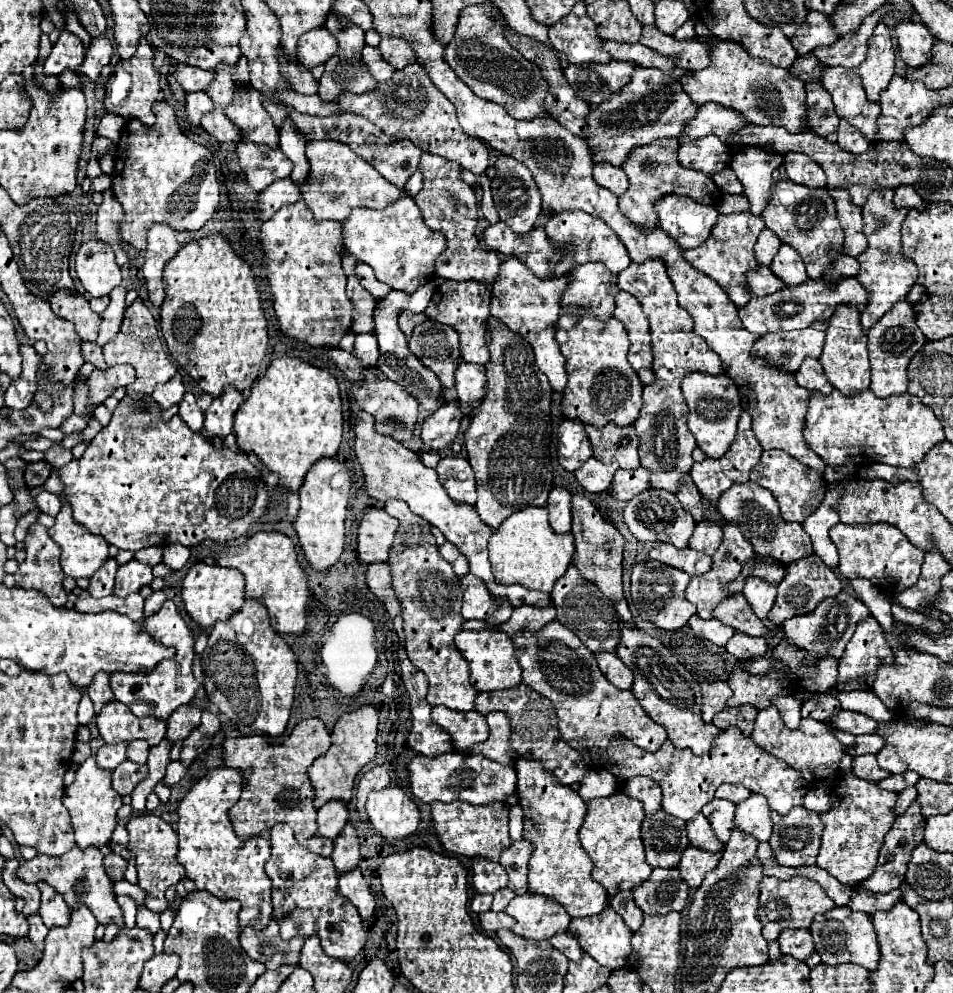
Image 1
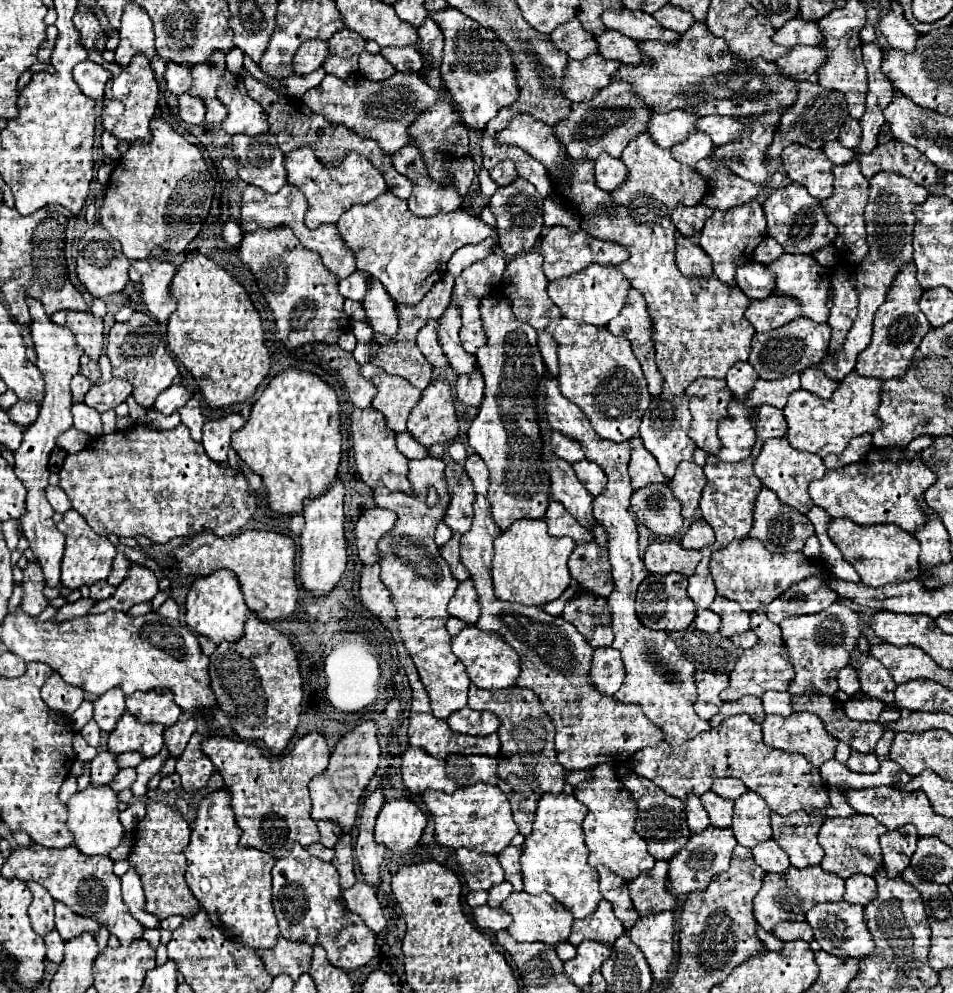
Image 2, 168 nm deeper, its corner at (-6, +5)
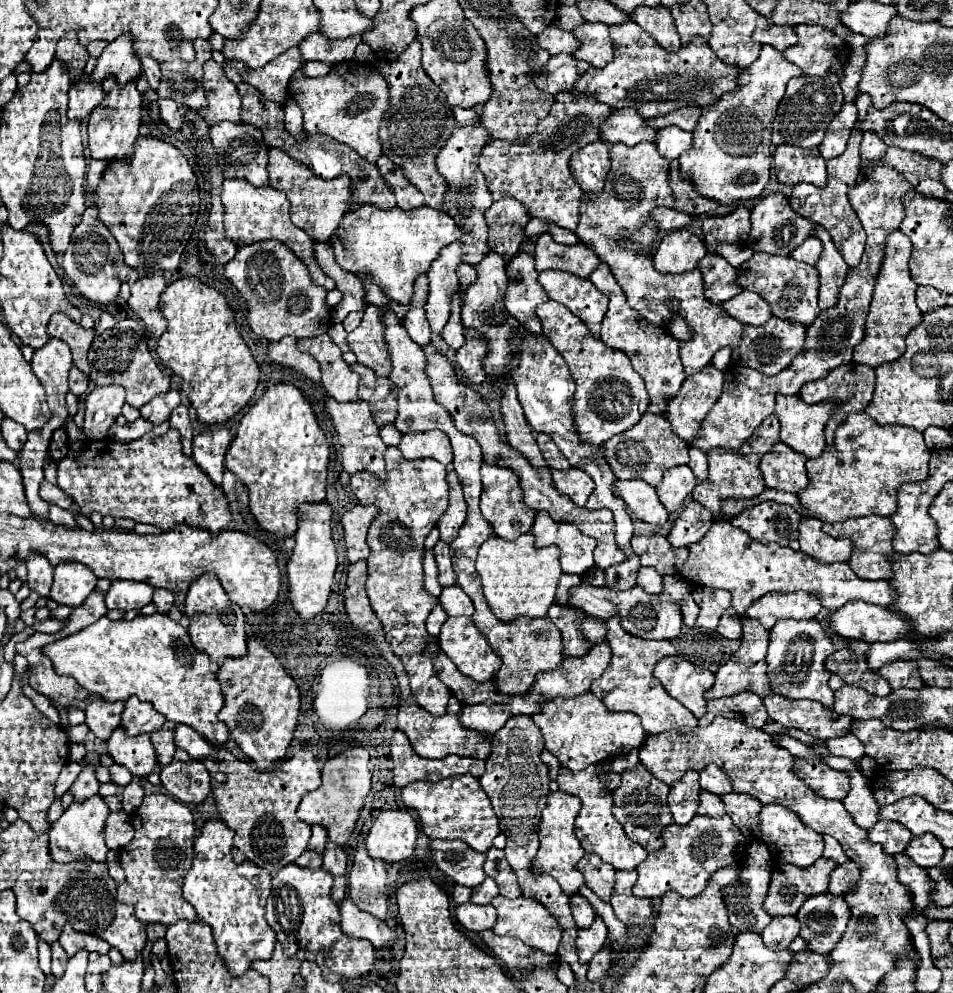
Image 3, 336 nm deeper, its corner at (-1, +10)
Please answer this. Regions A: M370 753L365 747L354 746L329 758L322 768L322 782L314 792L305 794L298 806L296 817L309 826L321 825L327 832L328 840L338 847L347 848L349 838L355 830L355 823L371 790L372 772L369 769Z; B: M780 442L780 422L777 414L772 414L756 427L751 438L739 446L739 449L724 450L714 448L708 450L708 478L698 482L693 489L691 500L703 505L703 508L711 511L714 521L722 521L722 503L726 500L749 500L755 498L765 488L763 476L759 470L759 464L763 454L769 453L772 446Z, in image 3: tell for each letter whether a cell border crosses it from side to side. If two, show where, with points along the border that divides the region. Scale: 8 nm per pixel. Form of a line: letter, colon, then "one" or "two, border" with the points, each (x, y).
A: one
B: one

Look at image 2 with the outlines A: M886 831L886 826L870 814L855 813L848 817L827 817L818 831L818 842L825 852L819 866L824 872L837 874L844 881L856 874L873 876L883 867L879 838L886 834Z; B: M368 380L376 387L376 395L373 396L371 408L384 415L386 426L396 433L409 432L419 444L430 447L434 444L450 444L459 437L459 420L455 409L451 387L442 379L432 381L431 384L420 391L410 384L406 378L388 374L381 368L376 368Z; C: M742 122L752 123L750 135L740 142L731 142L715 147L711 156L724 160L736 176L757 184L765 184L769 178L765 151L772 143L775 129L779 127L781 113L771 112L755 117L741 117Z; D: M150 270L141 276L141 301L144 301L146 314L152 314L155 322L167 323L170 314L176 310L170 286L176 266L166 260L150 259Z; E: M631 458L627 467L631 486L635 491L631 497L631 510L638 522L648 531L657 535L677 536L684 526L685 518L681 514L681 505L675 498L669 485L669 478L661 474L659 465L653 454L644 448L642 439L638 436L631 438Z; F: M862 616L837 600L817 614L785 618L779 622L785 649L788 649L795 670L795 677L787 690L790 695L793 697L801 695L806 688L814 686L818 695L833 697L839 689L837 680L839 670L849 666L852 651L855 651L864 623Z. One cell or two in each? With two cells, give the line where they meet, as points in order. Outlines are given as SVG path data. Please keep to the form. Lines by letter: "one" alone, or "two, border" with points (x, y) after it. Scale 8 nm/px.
A: one
B: two, border (422, 391), (419, 400), (409, 412), (406, 420), (407, 430)
C: one
D: one
E: two, border (668, 483), (653, 482), (639, 487), (635, 491)
F: one

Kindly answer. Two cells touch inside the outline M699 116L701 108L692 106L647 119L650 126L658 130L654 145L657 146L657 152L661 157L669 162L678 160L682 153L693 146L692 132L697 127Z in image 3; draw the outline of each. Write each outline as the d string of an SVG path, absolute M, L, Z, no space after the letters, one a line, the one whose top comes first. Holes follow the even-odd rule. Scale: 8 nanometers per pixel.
M692 106L676 109L675 112L663 116L650 117L647 121L655 130L673 125L685 131L693 132L697 127L699 116L701 116L701 108Z
M673 125L663 127L663 129L658 129L654 145L657 146L659 155L671 162L678 160L682 153L693 146L693 135L692 132Z

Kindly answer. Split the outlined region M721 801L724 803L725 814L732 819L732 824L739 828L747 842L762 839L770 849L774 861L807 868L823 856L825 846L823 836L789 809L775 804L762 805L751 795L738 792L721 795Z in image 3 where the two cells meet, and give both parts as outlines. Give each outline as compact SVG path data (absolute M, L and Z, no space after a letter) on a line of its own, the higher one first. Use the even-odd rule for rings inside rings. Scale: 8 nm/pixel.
M730 792L721 795L724 803L725 814L732 819L732 824L739 828L747 842L760 839L759 811L762 803L745 793Z
M763 805L759 811L760 839L767 844L774 861L790 863L796 867L807 868L823 856L824 840L820 833L806 825L795 813L780 805Z

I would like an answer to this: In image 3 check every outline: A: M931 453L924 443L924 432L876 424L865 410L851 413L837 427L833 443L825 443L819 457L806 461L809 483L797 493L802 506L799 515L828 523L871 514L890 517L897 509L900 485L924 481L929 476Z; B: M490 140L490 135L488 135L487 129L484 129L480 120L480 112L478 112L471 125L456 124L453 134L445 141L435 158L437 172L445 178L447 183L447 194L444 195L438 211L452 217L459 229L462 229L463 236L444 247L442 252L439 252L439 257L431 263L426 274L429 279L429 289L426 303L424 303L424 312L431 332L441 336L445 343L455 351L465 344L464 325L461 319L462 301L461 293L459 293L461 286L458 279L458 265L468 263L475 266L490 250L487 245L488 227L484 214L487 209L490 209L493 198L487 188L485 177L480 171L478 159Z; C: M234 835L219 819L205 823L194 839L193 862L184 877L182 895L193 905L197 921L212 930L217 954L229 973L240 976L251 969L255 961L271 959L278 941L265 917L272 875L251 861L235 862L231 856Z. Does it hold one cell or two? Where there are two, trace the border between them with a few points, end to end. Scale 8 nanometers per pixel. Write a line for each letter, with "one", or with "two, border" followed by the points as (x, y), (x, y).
A: one
B: two, border (458, 292), (456, 291), (450, 297), (450, 314), (442, 328), (441, 335)
C: one

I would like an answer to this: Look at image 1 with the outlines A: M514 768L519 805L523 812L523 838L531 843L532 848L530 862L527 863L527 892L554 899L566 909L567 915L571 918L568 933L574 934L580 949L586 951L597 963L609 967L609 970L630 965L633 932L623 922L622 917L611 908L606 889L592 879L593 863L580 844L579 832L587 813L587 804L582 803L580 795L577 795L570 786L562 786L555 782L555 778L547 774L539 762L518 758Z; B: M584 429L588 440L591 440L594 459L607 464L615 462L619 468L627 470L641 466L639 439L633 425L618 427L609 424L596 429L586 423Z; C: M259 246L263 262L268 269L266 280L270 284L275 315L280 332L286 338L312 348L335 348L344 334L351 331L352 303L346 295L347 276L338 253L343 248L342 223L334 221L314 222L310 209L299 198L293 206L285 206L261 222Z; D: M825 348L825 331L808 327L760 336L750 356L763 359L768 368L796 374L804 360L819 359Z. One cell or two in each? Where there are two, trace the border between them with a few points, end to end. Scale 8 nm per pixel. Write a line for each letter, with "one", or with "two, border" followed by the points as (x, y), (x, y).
A: two, border (608, 903), (596, 914), (571, 918)
B: one
C: one
D: one

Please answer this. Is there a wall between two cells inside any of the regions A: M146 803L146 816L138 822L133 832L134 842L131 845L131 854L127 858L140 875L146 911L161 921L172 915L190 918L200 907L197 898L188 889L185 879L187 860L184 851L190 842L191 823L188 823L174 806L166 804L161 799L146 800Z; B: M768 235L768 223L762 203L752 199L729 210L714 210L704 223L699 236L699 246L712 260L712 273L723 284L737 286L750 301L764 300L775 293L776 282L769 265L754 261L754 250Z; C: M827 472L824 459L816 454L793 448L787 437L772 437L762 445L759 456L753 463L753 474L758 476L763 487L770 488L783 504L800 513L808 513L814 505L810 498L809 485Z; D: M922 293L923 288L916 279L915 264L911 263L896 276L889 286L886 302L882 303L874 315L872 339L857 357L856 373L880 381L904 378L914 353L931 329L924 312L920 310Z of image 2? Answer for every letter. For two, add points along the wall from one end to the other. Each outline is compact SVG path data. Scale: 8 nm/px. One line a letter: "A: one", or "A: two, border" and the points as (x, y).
A: one
B: two, border (753, 261), (744, 263), (735, 271), (734, 277), (737, 285)
C: one
D: one

